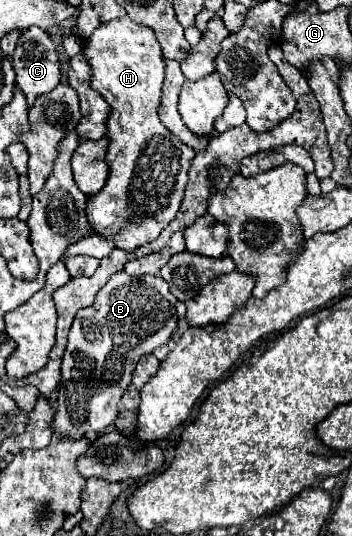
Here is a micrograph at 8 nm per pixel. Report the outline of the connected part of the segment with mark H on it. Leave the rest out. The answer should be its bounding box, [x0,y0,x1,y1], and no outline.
[83,17,195,253]

